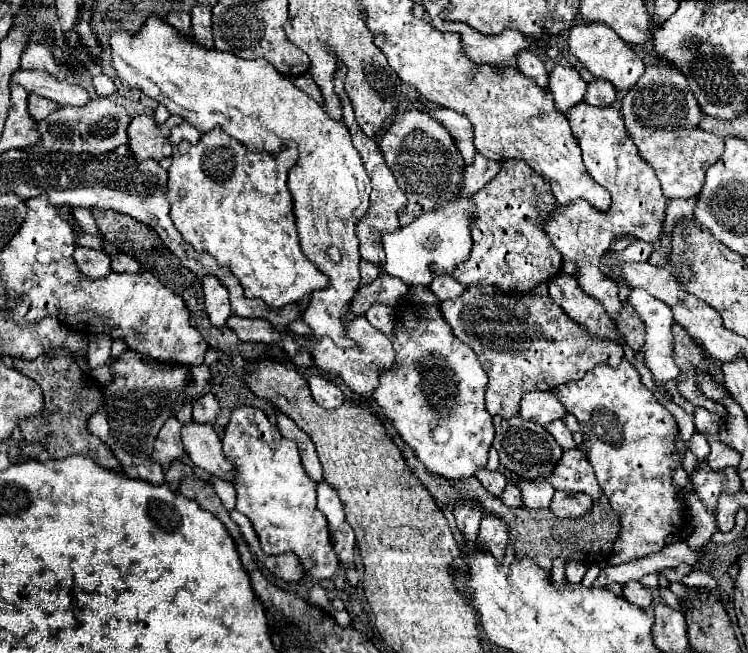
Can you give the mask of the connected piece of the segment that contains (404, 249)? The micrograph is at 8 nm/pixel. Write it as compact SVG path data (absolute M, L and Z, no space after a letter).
M457 199L437 207L435 211L423 213L411 225L399 227L397 231L387 231L381 237L385 249L385 261L381 271L399 277L407 285L429 287L433 277L443 273L453 273L453 269L467 261L471 251L471 219L475 217L475 205L471 199Z

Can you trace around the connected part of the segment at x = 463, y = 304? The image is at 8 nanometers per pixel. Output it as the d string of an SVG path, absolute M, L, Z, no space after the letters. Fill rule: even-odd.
M547 282L537 285L527 295L507 295L497 287L467 287L461 297L447 299L441 303L441 313L451 325L453 333L467 343L479 357L483 369L489 375L485 405L491 415L501 415L505 419L517 415L519 401L527 391L535 389L557 389L563 383L579 381L587 371L605 363L609 367L617 367L623 359L623 347L613 341L597 341L587 335L559 305L555 305L549 296Z

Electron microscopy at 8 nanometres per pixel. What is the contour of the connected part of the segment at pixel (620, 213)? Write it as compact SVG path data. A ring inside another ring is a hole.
M579 103L567 111L567 119L583 151L583 163L589 175L611 193L613 205L607 213L599 213L581 199L567 207L557 205L545 223L545 231L549 233L553 245L559 249L563 259L573 261L579 267L577 281L581 289L599 299L607 315L615 321L621 309L617 285L603 277L603 273L599 271L599 259L609 249L611 241L617 237L631 235L647 243L657 243L661 235L661 221L665 217L667 199L661 191L661 183L655 171L639 157L639 151L623 125L623 115L619 109L591 107L587 103Z

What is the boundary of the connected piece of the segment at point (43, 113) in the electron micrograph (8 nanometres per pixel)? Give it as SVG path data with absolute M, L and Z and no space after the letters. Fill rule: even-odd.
M29 95L29 105L27 105L27 111L29 115L35 119L35 121L41 121L45 119L51 111L57 109L57 103L45 99L45 97L39 97L39 95Z

